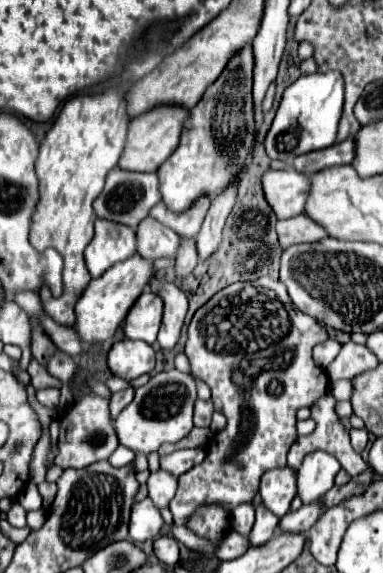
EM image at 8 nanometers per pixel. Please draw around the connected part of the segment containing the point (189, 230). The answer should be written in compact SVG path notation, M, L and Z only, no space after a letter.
M202 194L202 198L198 202L194 202L194 206L190 206L190 210L186 210L182 214L174 214L172 210L166 210L164 202L158 202L150 210L150 216L156 218L158 222L162 222L164 226L172 228L180 236L196 238L196 234L202 226L202 220L208 212L208 206L210 206L210 198L206 198L206 194Z

